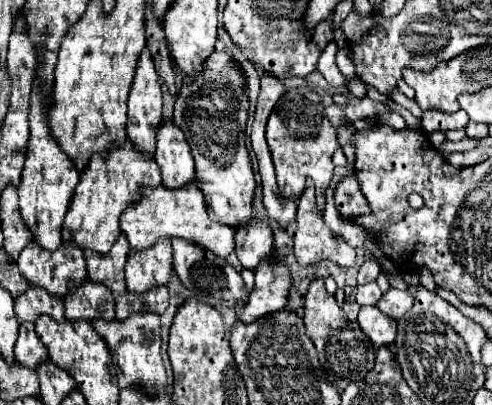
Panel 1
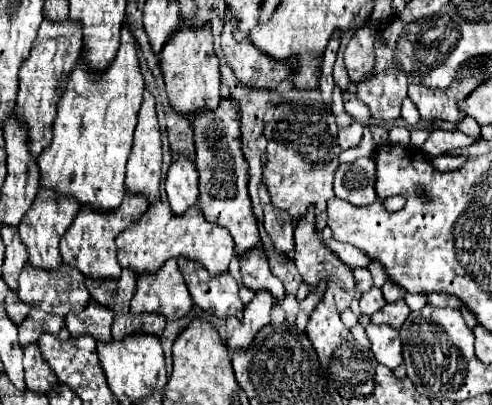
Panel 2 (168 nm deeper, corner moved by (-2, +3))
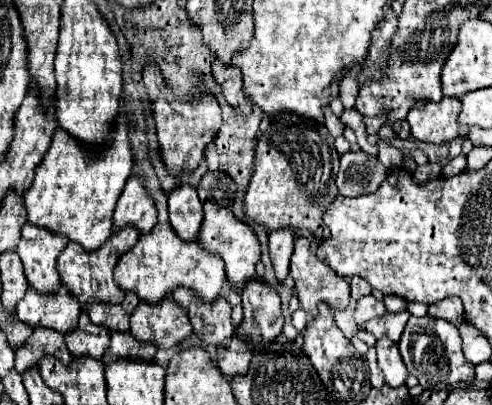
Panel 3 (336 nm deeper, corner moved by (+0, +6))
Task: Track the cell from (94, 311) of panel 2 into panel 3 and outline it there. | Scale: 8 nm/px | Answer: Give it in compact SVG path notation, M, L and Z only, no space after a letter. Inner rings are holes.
M82 318L82 322L64 334L66 346L70 354L74 356L92 356L92 358L102 358L108 344L110 344L110 330L98 324L92 324L88 318Z

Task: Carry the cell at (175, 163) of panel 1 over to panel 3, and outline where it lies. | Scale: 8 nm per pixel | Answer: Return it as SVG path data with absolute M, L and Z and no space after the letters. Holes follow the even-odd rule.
M182 184L168 194L168 212L174 232L184 240L194 240L202 222L202 204L190 184Z

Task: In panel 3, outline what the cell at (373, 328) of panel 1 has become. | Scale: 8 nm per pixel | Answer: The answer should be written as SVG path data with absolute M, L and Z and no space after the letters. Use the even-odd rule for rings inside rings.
M382 336L376 342L376 352L378 352L378 366L384 372L386 384L392 388L398 388L404 384L408 372L406 366L402 364L402 356L398 352L398 344L392 342L390 338Z

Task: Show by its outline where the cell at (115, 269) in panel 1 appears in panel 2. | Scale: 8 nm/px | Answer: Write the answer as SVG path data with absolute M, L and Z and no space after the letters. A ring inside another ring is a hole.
M122 269L120 279L86 279L86 287L94 303L100 303L102 307L112 307L112 311L116 313L126 313L136 291L136 277L132 271Z

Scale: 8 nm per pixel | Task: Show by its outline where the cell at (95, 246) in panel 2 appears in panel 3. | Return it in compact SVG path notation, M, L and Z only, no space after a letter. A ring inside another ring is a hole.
M126 224L124 228L120 228L118 232L114 232L98 250L88 252L80 244L74 244L74 242L66 244L66 248L62 250L62 254L58 256L58 266L56 268L60 272L60 280L70 288L70 292L74 296L78 296L78 300L80 300L82 306L86 302L94 302L94 300L98 300L98 302L122 302L124 294L122 294L122 288L118 288L112 270L114 270L114 264L116 264L118 256L122 252L130 250L136 244L138 236L140 236L140 232L134 226Z

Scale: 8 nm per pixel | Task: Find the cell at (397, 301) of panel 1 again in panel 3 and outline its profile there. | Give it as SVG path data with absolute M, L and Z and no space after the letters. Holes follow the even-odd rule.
M402 310L402 312L386 312L386 314L382 314L382 316L374 318L374 320L364 322L360 328L366 330L366 332L370 332L370 334L374 334L376 338L388 336L390 340L398 342L400 340L400 334L402 334L402 330L404 330L404 326L408 322L408 318L410 318L410 312L408 310Z

